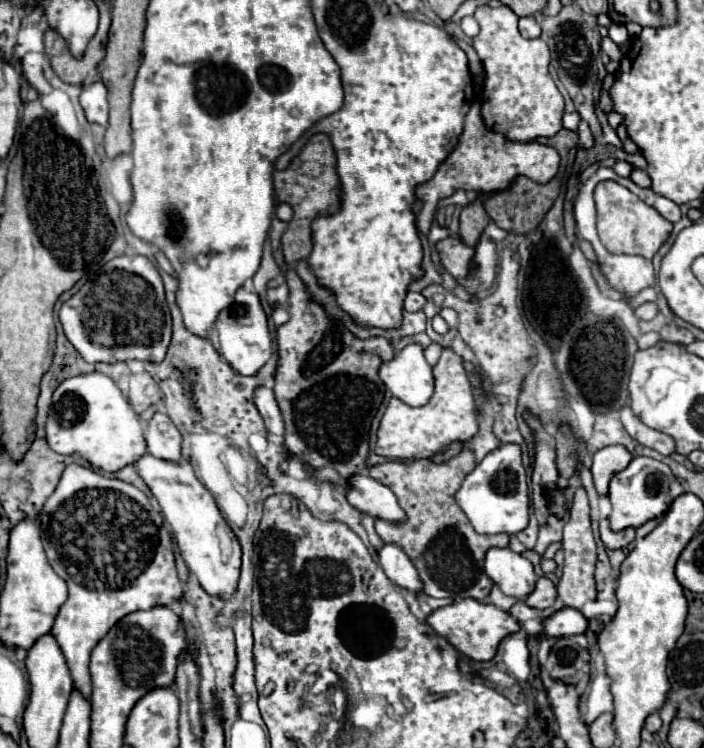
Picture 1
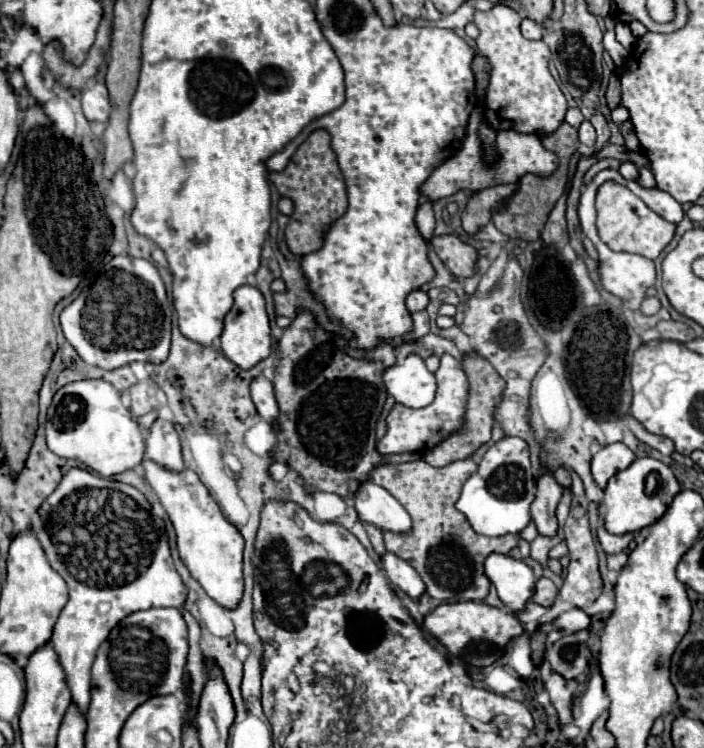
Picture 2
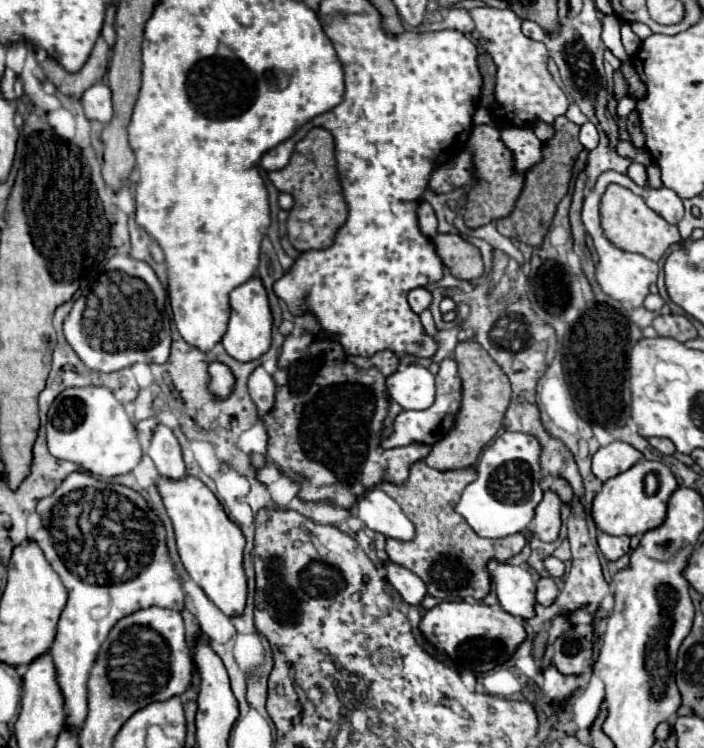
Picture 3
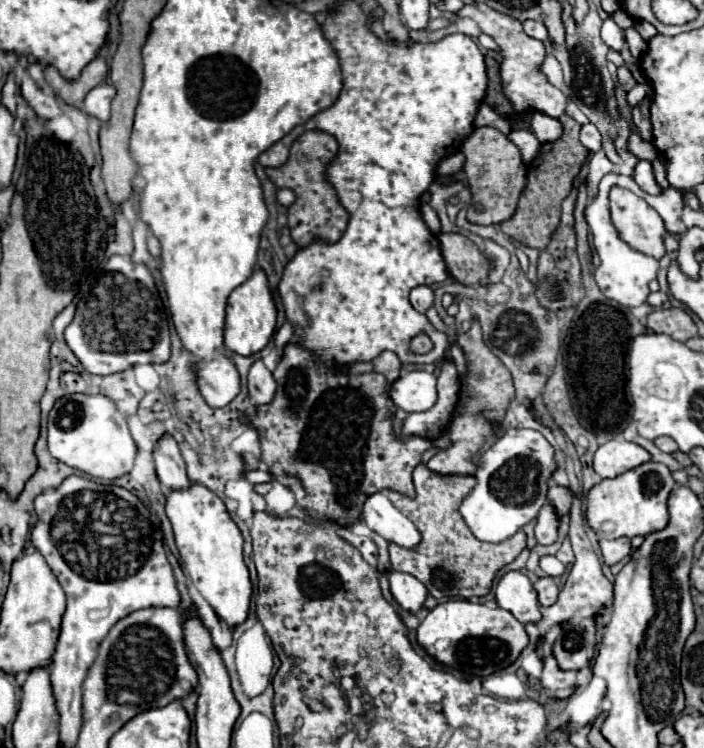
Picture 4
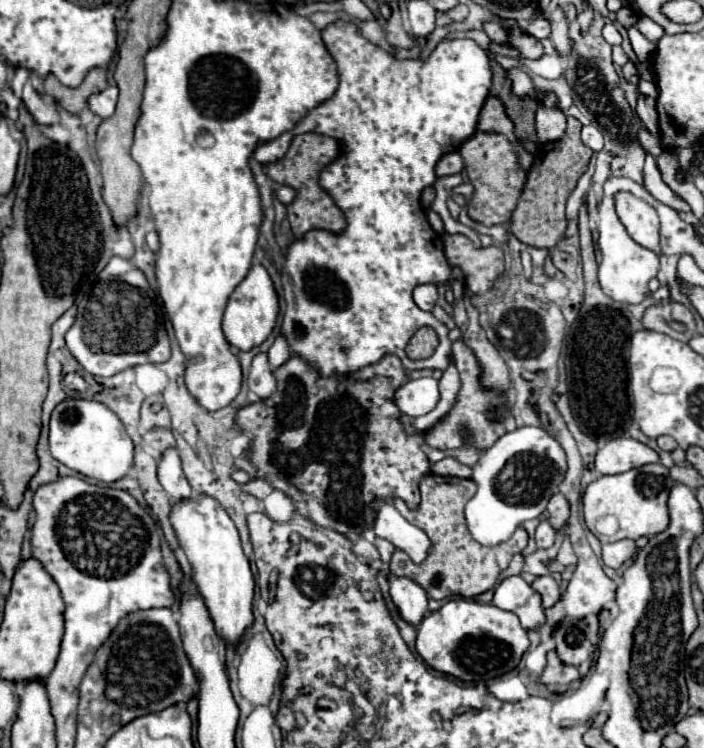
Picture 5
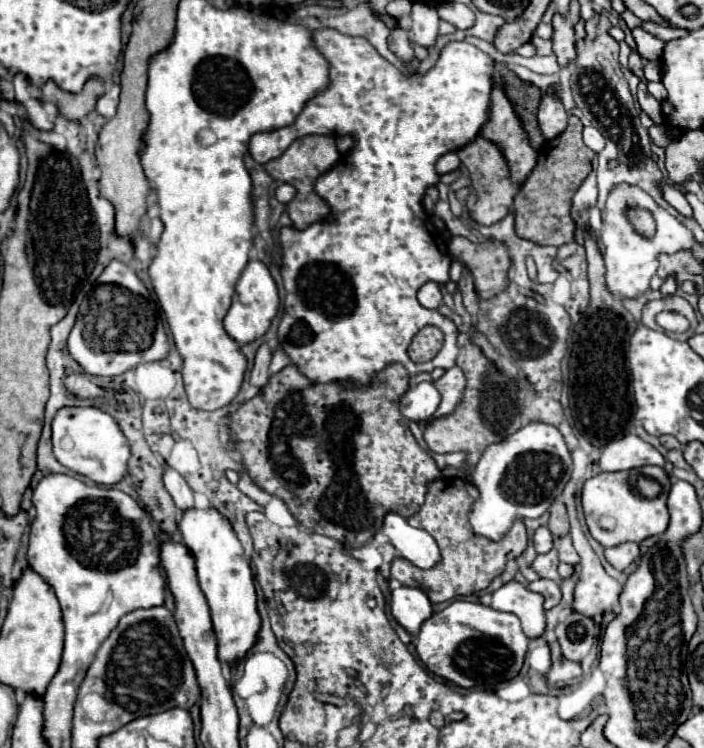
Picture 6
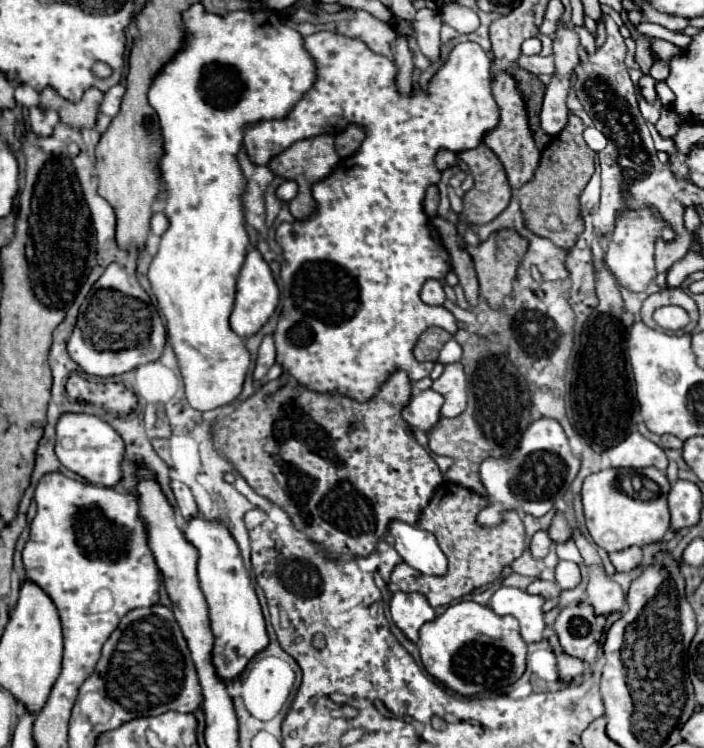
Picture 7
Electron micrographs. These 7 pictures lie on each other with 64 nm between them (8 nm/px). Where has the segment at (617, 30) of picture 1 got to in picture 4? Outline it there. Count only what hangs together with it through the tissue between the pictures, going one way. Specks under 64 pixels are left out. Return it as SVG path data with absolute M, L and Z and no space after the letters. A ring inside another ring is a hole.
M636 28L626 30L626 44L628 44L634 58L642 58L648 52L648 42L636 32Z

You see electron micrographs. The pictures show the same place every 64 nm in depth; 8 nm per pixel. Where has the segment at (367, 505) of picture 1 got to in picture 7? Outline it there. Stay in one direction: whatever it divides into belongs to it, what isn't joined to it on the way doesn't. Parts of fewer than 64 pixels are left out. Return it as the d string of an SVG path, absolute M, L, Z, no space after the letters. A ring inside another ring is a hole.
M394 520L390 534L394 536L394 548L408 566L428 576L446 576L448 560L432 532Z

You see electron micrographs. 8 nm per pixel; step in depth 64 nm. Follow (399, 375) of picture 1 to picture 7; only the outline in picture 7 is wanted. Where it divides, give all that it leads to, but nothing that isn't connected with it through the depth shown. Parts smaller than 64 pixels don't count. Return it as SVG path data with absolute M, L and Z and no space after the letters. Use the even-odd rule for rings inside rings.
M426 390L418 396L412 396L412 400L404 408L402 416L412 428L430 432L438 426L438 422L442 418L442 414L440 414L442 404L444 404L444 398L440 398L440 394L436 394L434 390Z

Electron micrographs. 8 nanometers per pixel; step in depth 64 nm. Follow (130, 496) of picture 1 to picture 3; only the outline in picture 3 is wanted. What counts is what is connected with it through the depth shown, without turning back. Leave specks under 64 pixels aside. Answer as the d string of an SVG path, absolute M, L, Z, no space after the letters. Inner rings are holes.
M72 472L54 490L54 494L38 502L36 510L42 516L42 528L48 532L46 540L38 546L42 548L46 560L50 562L50 566L54 568L54 572L60 576L62 584L68 590L68 604L60 616L56 640L50 648L50 654L56 668L56 680L64 696L64 712L66 712L64 728L80 732L88 712L86 680L96 662L100 644L106 640L112 626L120 618L150 606L182 610L184 590L178 572L174 570L174 564L168 556L166 530L160 518L148 508L146 500L136 490L122 484L96 480L88 472Z

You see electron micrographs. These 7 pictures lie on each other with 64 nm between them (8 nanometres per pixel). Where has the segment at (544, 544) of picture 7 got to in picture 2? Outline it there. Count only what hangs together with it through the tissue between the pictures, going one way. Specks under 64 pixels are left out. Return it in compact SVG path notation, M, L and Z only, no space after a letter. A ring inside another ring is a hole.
M544 474L538 480L536 502L532 504L532 520L542 536L556 536L558 520L556 520L556 506L562 498L562 488L556 484L554 476Z

